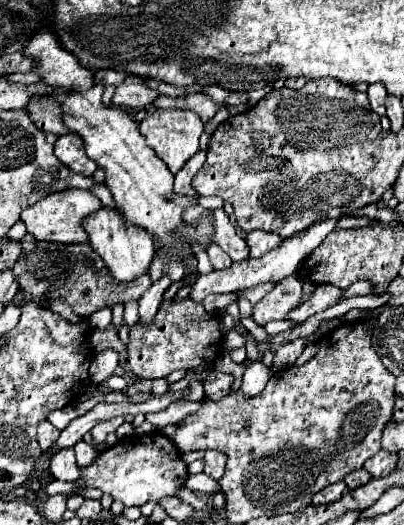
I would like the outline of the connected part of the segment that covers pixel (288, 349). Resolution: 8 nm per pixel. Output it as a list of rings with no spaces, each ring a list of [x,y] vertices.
[[[297,338],[297,340],[293,340],[293,342],[281,344],[281,346],[275,350],[275,358],[273,358],[273,370],[293,366],[293,364],[295,364],[295,360],[299,358],[301,346],[305,346],[305,338]]]

